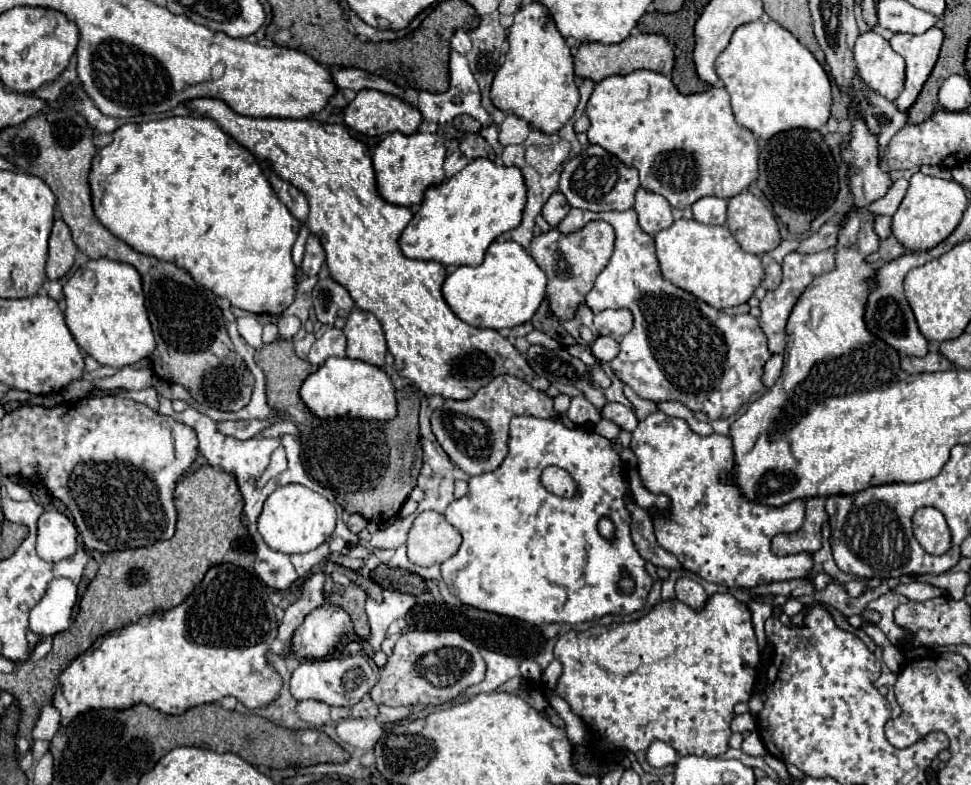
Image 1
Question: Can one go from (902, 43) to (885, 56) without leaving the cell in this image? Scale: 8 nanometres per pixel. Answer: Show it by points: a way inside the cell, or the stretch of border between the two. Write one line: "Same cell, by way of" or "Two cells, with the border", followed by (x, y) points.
Two cells, with the border (890, 41), (890, 46), (900, 56), (903, 56), (905, 60), (904, 89), (895, 102)

